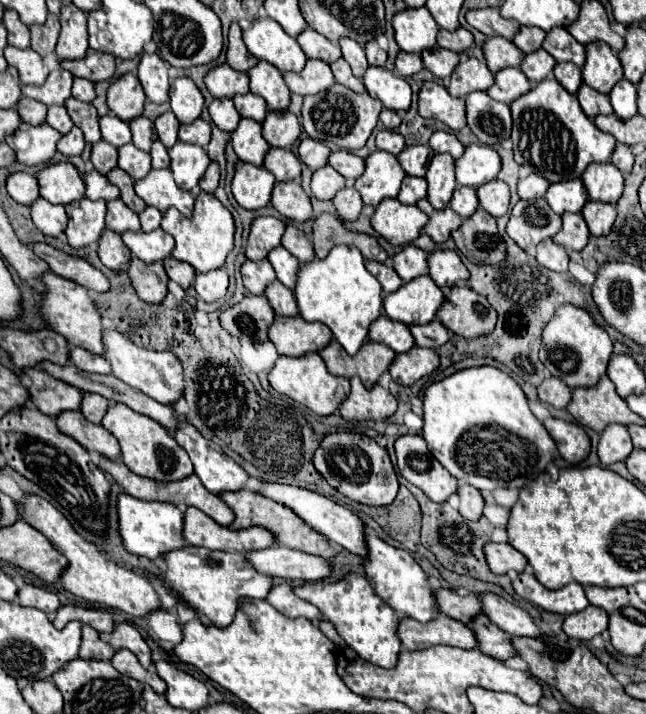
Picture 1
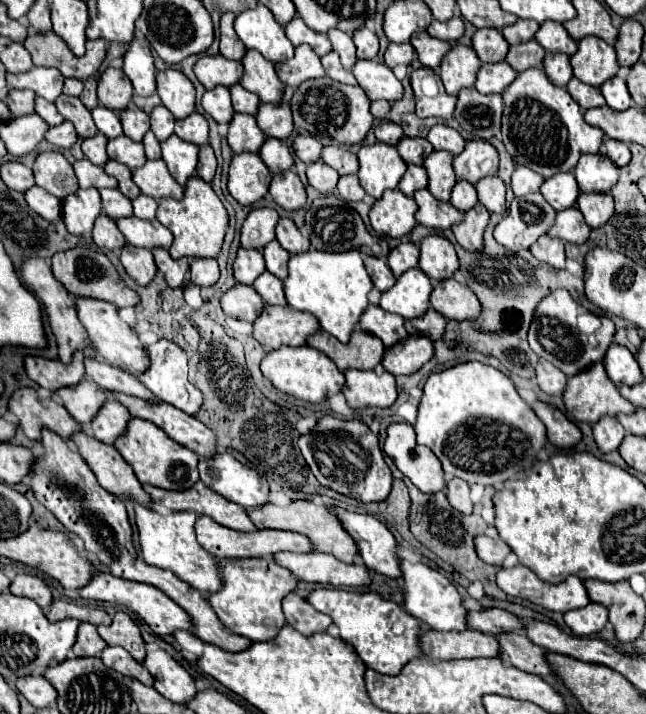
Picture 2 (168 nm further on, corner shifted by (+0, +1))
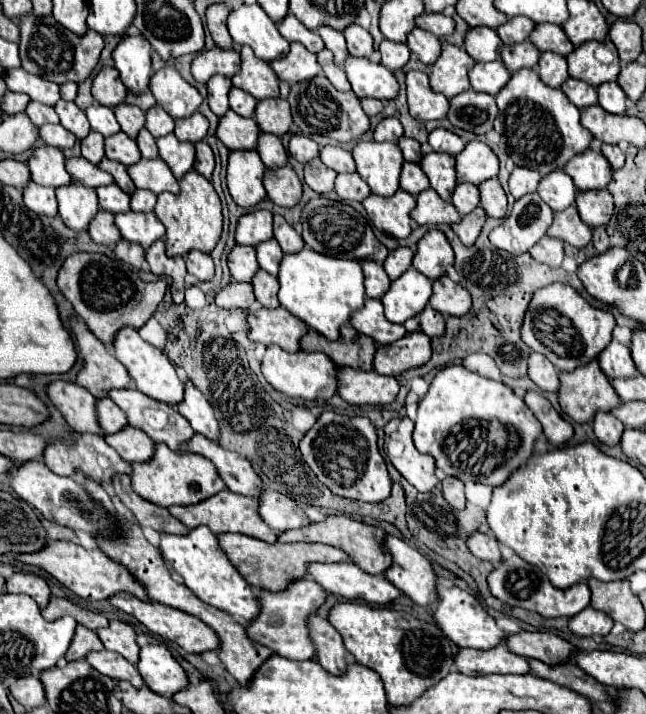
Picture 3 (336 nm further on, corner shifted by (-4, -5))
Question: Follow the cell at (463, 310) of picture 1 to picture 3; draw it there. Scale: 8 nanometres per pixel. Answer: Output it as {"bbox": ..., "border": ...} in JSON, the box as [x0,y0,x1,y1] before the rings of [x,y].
{"bbox":[429,275,471,317],"border":[[[443,275],[433,281],[433,295],[429,305],[445,317],[465,315],[471,309],[471,297],[459,283],[453,283],[447,275]]]}

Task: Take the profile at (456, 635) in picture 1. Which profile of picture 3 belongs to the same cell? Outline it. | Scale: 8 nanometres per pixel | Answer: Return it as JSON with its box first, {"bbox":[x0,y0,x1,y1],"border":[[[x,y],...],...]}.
{"bbox":[455,645,529,677],"border":[[[497,645],[497,649],[479,651],[479,649],[461,649],[455,657],[455,665],[461,673],[479,677],[487,673],[529,673],[529,661],[511,653],[505,645]]]}

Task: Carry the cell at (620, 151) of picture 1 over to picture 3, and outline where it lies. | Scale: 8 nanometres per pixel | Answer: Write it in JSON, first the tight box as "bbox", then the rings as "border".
{"bbox":[601,145,625,169],"border":[[[601,145],[601,151],[603,151],[603,155],[607,157],[607,161],[611,163],[613,169],[619,169],[625,163],[625,155],[617,145]]]}

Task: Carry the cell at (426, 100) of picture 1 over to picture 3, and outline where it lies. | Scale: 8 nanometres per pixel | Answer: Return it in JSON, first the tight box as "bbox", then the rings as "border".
{"bbox":[405,71,449,121],"border":[[[423,71],[405,73],[407,85],[407,105],[409,113],[417,121],[429,119],[445,119],[449,111],[449,101],[441,97],[441,93],[433,93],[429,89],[429,77]]]}

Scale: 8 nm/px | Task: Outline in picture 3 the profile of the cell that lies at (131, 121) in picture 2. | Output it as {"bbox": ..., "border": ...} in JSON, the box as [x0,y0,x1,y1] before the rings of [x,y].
{"bbox":[113,103,145,137],"border":[[[119,103],[115,109],[113,109],[119,125],[121,125],[121,131],[127,133],[129,137],[137,137],[139,129],[145,127],[145,113],[135,107],[135,105],[129,105],[129,103]]]}

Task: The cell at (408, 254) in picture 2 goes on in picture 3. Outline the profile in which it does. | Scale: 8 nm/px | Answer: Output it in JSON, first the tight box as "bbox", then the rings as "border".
{"bbox":[383,247,413,279],"border":[[[397,247],[387,255],[383,269],[391,279],[397,279],[399,273],[405,273],[411,267],[411,259],[413,259],[413,251],[409,247]]]}

